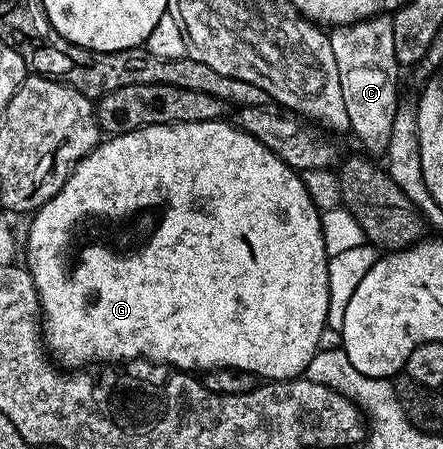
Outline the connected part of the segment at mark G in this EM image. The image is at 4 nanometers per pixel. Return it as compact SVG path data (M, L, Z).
M216 119L215 121L180 123L179 125L170 125L169 123L167 125L151 125L150 127L141 127L138 131L128 131L122 135L106 138L97 144L96 149L90 155L80 159L75 165L71 177L67 177L63 189L59 189L59 193L55 193L55 197L51 197L51 201L47 201L32 216L33 221L29 225L29 240L26 241L25 245L23 243L23 253L25 249L26 259L24 259L24 262L28 266L31 277L35 281L35 289L39 293L43 316L43 338L48 354L62 368L85 369L90 366L88 363L121 365L117 363L123 362L124 359L150 359L153 362L150 364L161 365L157 363L166 363L169 366L166 368L176 369L181 373L204 373L206 371L214 371L220 367L247 369L247 373L257 376L258 380L261 381L288 381L304 376L308 372L311 361L322 346L321 334L326 333L326 323L328 321L328 261L330 256L326 255L325 246L323 245L321 212L318 211L316 205L311 201L311 197L307 193L307 185L303 185L298 172L286 165L279 157L275 157L275 153L271 153L271 149L267 149L267 145L255 141L255 137L251 137L246 131L242 131L240 127L232 122L229 122L230 124L225 122L221 119Z

